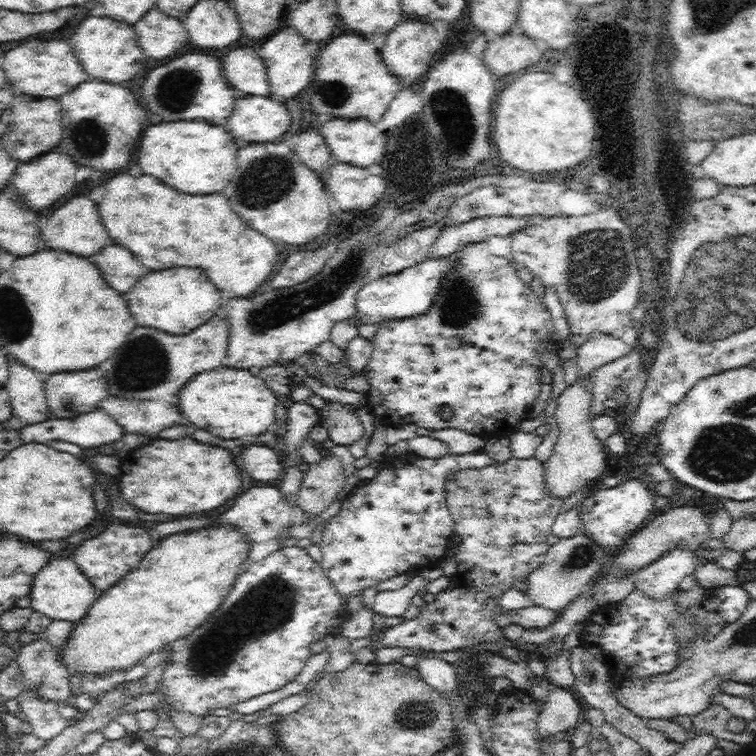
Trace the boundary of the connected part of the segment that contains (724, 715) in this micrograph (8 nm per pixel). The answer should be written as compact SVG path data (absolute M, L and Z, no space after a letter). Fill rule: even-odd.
M710 703L710 706L706 706L704 710L700 710L700 713L690 717L690 728L692 728L690 732L695 736L707 734L709 737L715 738L716 741L731 740L747 746L754 740L754 737L745 732L732 732L728 728L728 722L732 718L734 716L728 708Z

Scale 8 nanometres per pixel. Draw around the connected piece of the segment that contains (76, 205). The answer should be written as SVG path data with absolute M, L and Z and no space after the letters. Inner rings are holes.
M82 192L76 196L66 196L60 203L55 205L50 214L50 218L46 220L46 226L41 230L41 238L46 240L47 246L72 251L82 256L90 256L90 254L98 254L104 246L108 246L112 242L102 216L98 212L98 204L90 198L90 194Z

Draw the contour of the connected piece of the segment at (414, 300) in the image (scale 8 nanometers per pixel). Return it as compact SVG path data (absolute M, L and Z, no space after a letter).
M442 258L426 260L397 273L374 275L368 279L356 293L355 317L359 324L386 325L387 322L400 321L420 316L432 304L441 274L448 268L448 262Z

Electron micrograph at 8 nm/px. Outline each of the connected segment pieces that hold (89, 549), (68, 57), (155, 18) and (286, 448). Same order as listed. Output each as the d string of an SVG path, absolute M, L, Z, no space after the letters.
M110 526L104 532L100 532L94 538L82 540L74 550L72 550L72 560L76 567L88 579L92 589L99 594L108 590L110 586L117 584L126 574L136 569L144 554L150 550L152 542L146 534L146 528L128 528L128 526Z
M54 38L54 40L28 40L4 52L4 64L8 78L16 86L16 94L34 94L34 96L62 96L70 92L76 84L86 82L90 74L84 70L80 58L74 54L68 40Z
M158 6L149 8L133 25L138 33L138 42L147 56L172 56L188 42L188 29L182 19Z
M306 402L288 407L281 454L285 467L297 467L300 464L302 446L308 439L311 428L318 422L319 417L315 414L315 408Z

